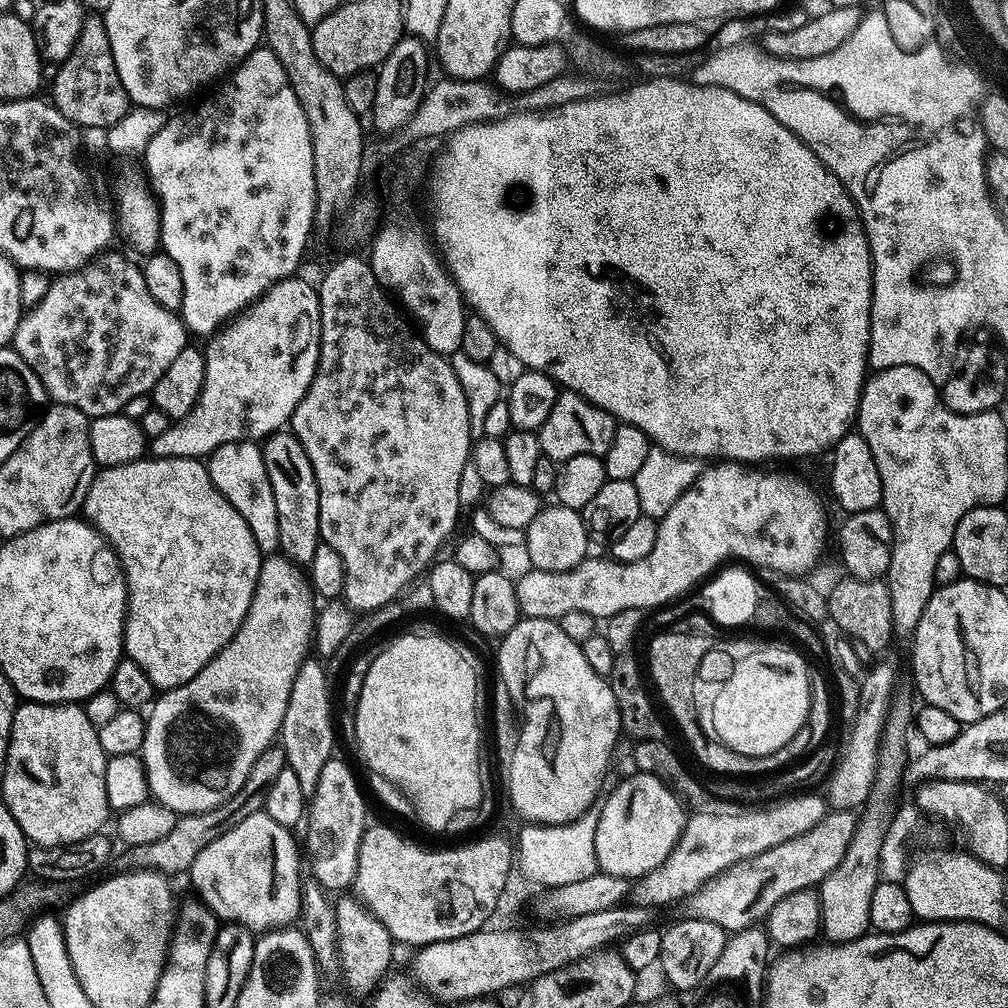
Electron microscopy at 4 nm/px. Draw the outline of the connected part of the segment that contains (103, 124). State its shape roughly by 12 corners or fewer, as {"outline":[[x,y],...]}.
{"outline":[[103,15],[85,19],[50,100],[107,130],[130,101]]}

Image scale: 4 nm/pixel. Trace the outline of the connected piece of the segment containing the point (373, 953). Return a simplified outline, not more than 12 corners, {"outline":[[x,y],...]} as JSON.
{"outline":[[357,899],[335,901],[344,984],[368,992],[392,964],[392,935]]}

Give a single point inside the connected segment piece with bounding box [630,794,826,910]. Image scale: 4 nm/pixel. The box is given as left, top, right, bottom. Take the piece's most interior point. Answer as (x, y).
(709, 843)

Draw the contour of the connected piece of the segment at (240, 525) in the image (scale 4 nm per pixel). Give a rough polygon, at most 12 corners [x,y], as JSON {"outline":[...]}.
{"outline":[[207,467],[100,468],[83,515],[128,587],[124,652],[190,682],[262,553]]}

